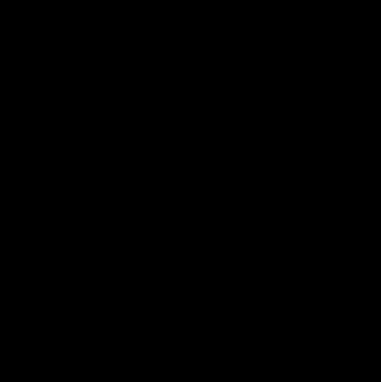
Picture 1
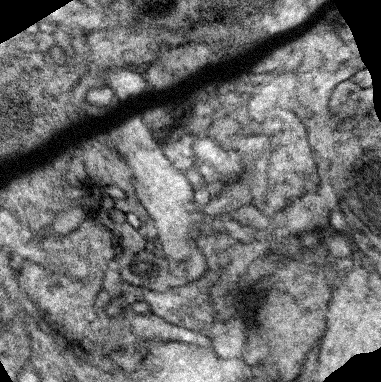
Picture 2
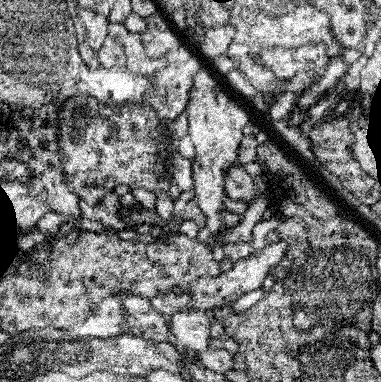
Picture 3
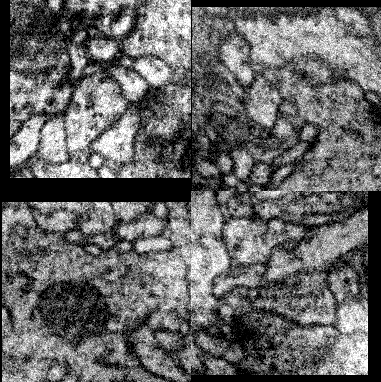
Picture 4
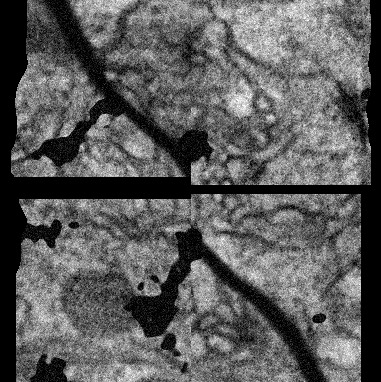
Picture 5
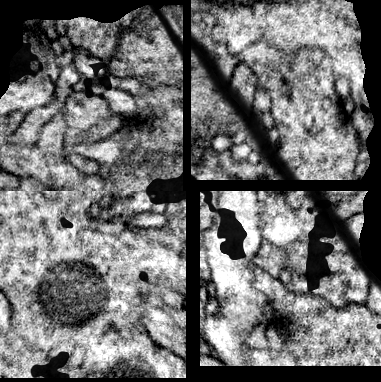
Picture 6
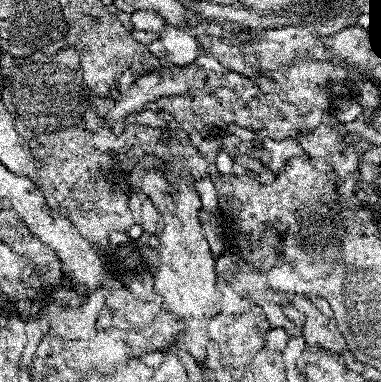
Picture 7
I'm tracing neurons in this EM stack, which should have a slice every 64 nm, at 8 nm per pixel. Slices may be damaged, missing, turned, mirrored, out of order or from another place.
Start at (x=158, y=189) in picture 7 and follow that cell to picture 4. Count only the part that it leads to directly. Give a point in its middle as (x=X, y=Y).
(x=250, y=241)

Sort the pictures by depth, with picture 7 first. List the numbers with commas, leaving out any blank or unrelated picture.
7, 3, 2, 5, 4, 6

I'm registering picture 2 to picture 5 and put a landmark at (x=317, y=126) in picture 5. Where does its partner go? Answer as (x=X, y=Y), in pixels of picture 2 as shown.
(x=86, y=306)

